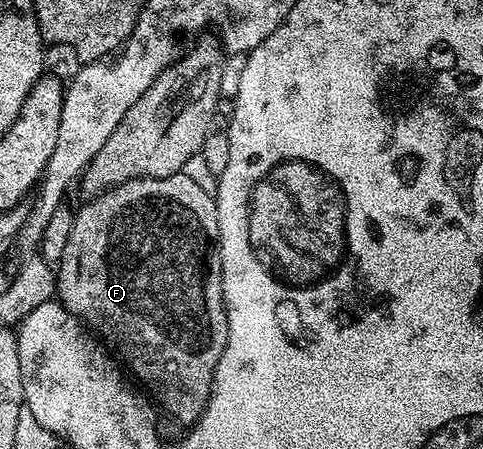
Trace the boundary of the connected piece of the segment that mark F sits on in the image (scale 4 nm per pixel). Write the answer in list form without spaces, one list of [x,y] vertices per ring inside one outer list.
[[[182,171],[160,180],[130,180],[83,203],[87,204],[74,213],[73,230],[57,265],[59,303],[119,351],[118,359],[131,367],[142,387],[163,403],[177,423],[195,424],[211,397],[217,362],[227,341],[214,195],[201,190]]]

